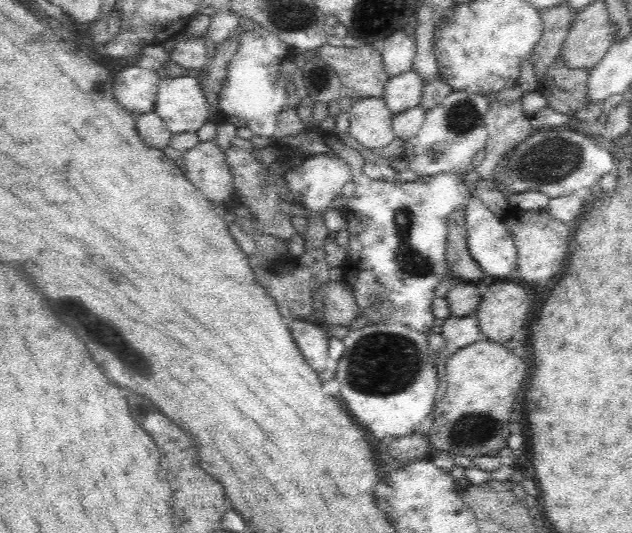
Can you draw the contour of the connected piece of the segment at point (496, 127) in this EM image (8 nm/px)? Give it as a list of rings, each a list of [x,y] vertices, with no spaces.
[[[497,92],[492,95],[485,95],[489,101],[489,109],[484,116],[484,124],[487,128],[487,141],[485,144],[485,156],[481,163],[473,168],[483,178],[482,185],[493,185],[493,180],[499,172],[500,164],[505,160],[509,152],[525,141],[535,129],[530,124],[531,116],[528,116],[522,108],[521,100],[504,102],[497,97]]]

